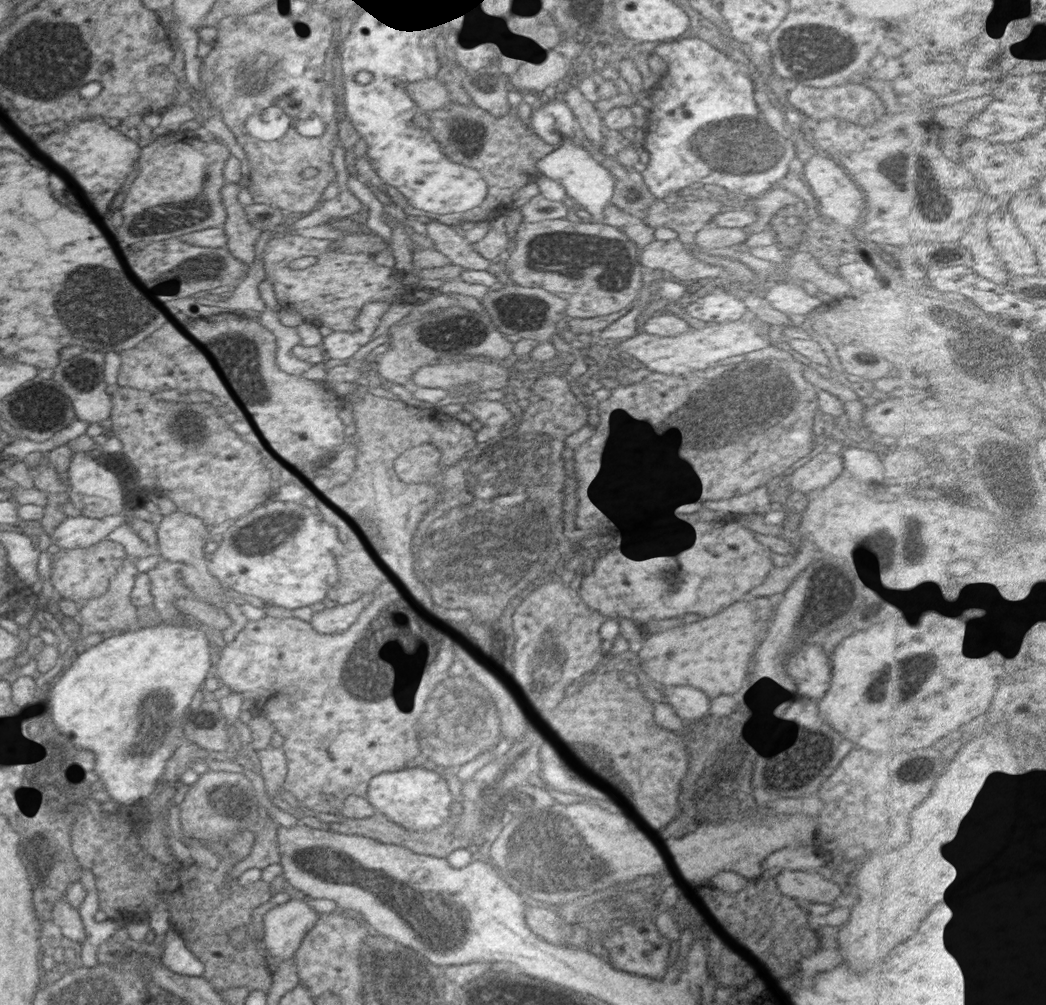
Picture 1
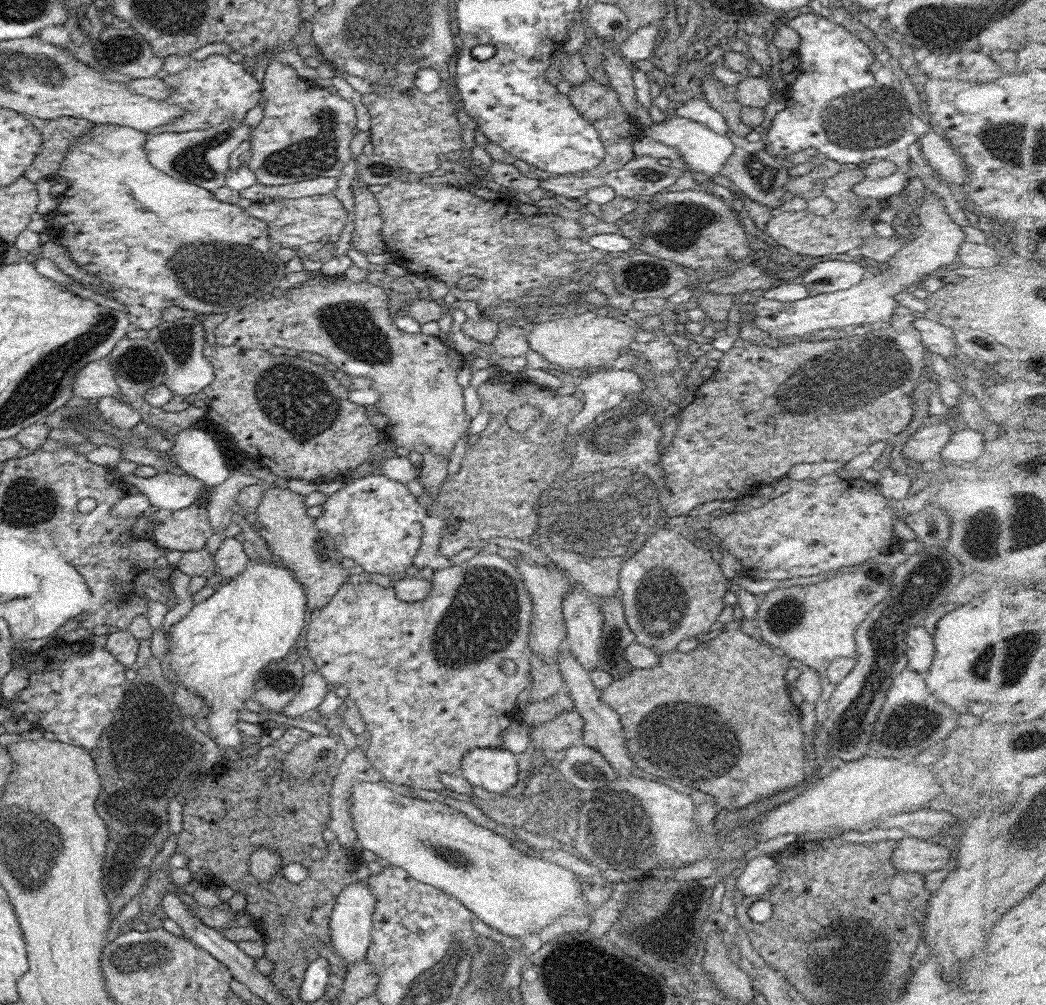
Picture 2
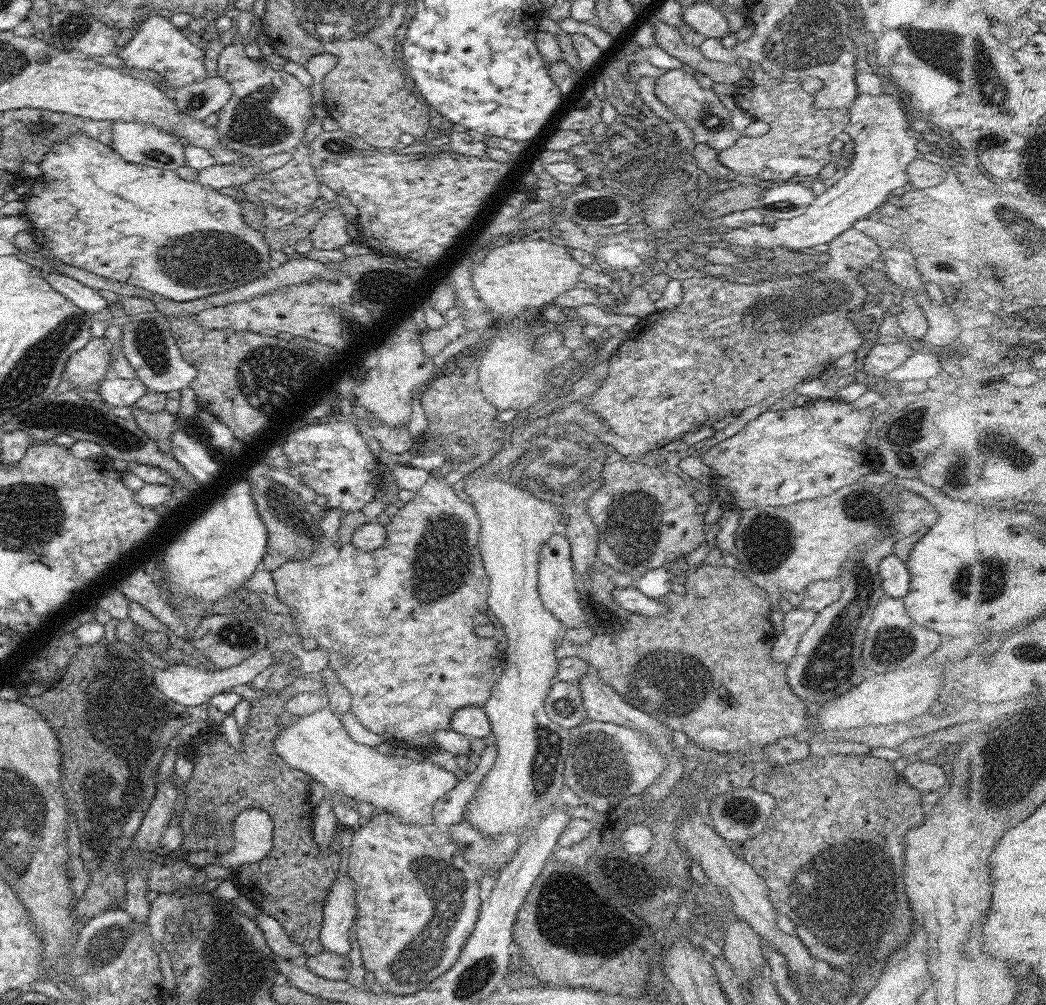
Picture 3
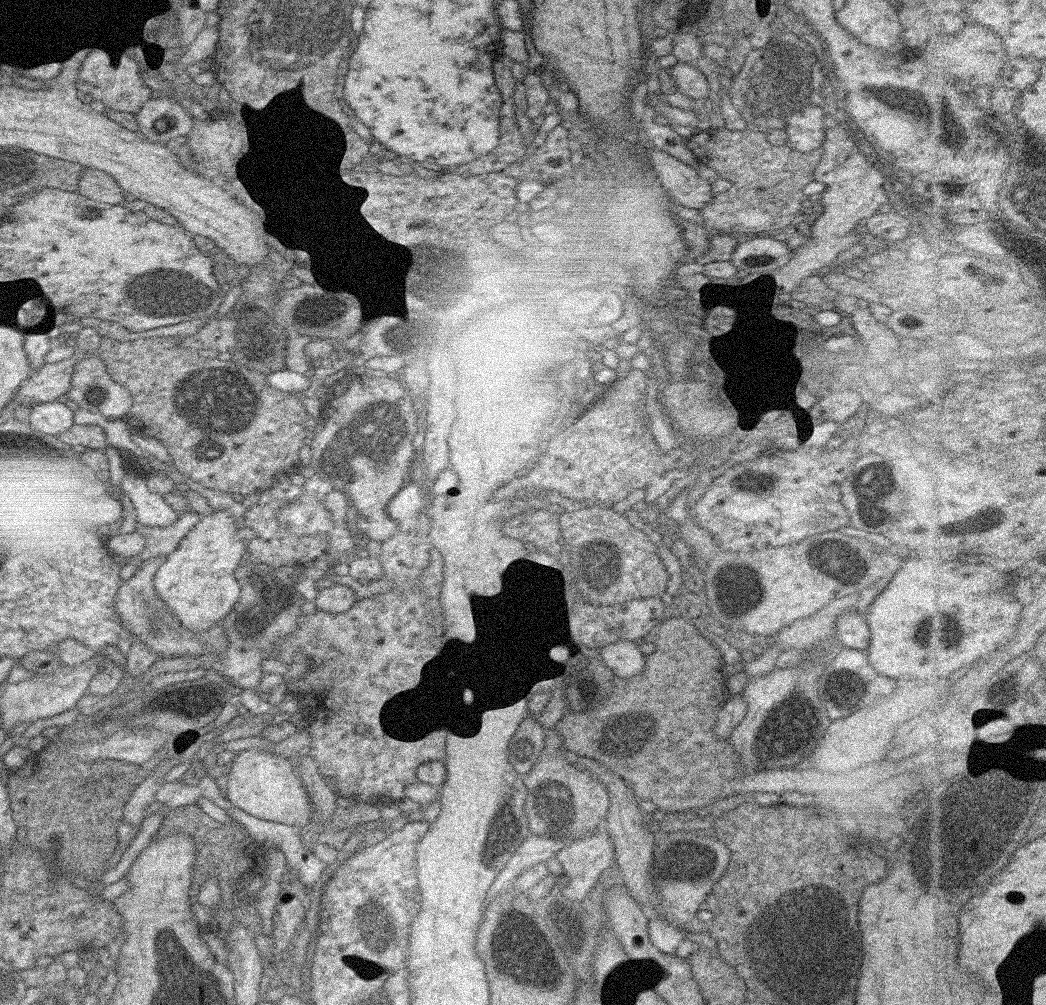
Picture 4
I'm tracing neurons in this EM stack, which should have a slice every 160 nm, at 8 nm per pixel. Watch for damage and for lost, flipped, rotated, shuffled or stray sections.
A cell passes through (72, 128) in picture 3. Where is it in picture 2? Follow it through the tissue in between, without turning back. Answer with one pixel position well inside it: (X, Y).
(58, 135)

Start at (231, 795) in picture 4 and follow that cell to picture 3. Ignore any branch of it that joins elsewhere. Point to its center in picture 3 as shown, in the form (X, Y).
(320, 745)

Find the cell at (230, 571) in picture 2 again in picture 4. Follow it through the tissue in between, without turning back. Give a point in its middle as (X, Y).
(138, 604)

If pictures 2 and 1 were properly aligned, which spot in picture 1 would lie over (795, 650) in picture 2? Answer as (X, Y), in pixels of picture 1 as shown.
(684, 684)

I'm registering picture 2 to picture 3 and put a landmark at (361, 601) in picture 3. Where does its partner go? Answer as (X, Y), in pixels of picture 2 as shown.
(392, 650)

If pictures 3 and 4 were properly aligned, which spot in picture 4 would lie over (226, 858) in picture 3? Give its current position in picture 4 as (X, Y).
(188, 908)

